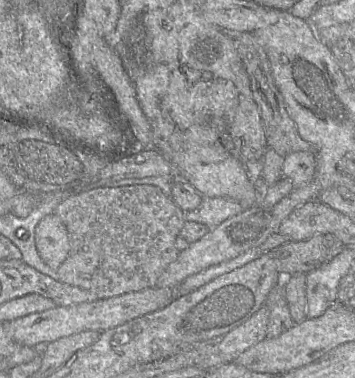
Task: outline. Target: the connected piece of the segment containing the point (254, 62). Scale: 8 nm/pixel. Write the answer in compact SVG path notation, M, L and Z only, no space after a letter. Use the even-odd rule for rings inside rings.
M244 32L235 36L234 39L237 52L250 80L253 99L259 109L267 146L282 157L302 151L315 154L316 150L314 146L301 138L295 123L288 115L283 98L274 84L268 55L255 38L254 34L252 32Z

